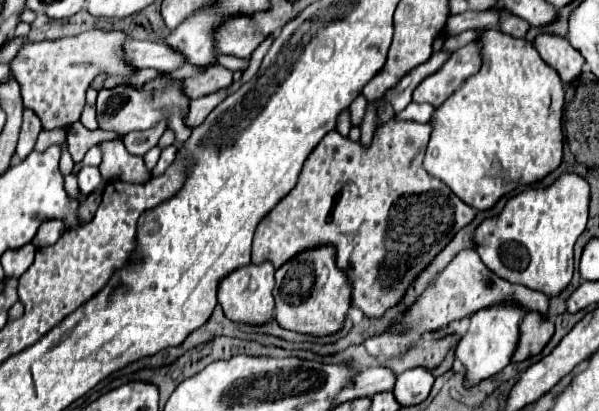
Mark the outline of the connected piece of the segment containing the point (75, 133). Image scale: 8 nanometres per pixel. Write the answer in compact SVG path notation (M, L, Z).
M75 122L73 126L67 128L67 144L69 144L69 154L71 158L79 164L85 156L85 152L95 146L101 140L117 138L119 134L115 132L103 132L103 130L87 130L81 122Z

